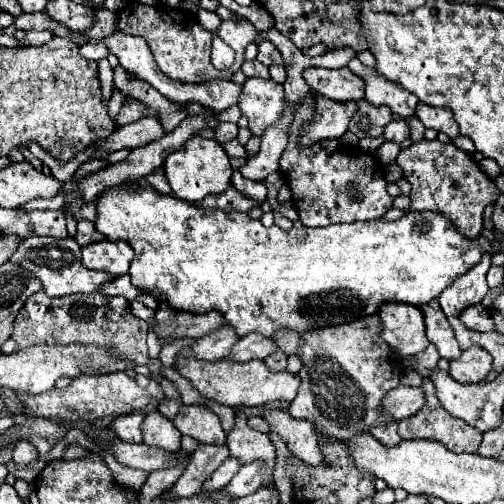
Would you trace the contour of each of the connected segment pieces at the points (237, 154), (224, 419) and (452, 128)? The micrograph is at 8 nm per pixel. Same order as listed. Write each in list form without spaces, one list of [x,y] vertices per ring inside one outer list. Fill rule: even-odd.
[[[236,139],[227,142],[223,145],[225,151],[227,152],[228,156],[230,158],[234,157],[234,158],[246,158],[247,156],[247,152],[246,149],[243,145],[239,144],[238,141],[236,141]]]
[[[207,400],[205,406],[209,406],[209,408],[219,416],[221,426],[223,426],[225,432],[229,432],[229,430],[233,428],[233,408],[223,406],[223,404],[217,404],[217,402],[213,402],[213,400]]]
[[[419,102],[415,114],[419,116],[419,120],[423,122],[425,128],[433,128],[437,132],[445,132],[451,138],[459,136],[459,126],[453,120],[453,114],[451,114],[449,108],[435,108],[435,106],[427,106],[427,104]]]

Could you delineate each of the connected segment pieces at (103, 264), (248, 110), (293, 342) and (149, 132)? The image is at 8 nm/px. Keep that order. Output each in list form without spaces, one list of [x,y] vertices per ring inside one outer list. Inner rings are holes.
[[[101,240],[81,248],[83,266],[89,270],[101,270],[111,274],[113,278],[127,274],[129,264],[133,260],[133,248],[127,242],[111,242]]]
[[[247,78],[237,106],[241,108],[243,116],[249,118],[249,130],[255,136],[261,136],[261,132],[279,118],[285,106],[283,86],[275,84],[273,80]]]
[[[281,330],[281,332],[277,332],[275,342],[277,342],[277,346],[285,354],[297,354],[299,348],[301,348],[301,336],[297,332],[293,332],[293,330]]]
[[[143,116],[133,124],[125,124],[121,128],[117,128],[109,138],[97,142],[99,148],[95,150],[93,158],[97,158],[103,152],[115,152],[115,150],[123,150],[123,148],[133,150],[133,148],[145,146],[161,136],[165,136],[163,124],[155,116]]]

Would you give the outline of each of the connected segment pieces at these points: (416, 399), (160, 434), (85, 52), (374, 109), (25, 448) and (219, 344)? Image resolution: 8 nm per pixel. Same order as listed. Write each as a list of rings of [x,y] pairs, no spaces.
[[[397,386],[395,390],[387,392],[387,396],[381,402],[381,410],[391,414],[395,420],[411,418],[425,406],[425,394],[421,388],[413,386]]]
[[[149,412],[143,422],[143,442],[147,446],[177,452],[181,448],[181,434],[171,420],[159,416],[159,412]]]
[[[89,42],[81,46],[81,56],[87,60],[99,60],[99,58],[107,58],[109,48],[103,42]]]
[[[359,100],[359,110],[349,122],[349,132],[357,138],[375,138],[383,134],[383,128],[393,120],[393,114],[387,106],[373,106],[367,100]]]
[[[19,440],[15,444],[15,450],[13,450],[13,462],[19,464],[19,466],[27,466],[27,464],[31,464],[35,460],[37,460],[35,446],[31,442],[27,442],[27,440]]]
[[[221,326],[217,330],[211,330],[209,334],[205,334],[203,338],[195,340],[191,344],[191,350],[193,350],[193,356],[197,360],[223,360],[225,356],[229,356],[233,344],[237,342],[237,334],[233,332],[233,328],[229,326]]]

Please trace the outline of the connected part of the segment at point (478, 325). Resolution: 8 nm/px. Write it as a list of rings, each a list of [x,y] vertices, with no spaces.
[[[475,304],[475,306],[465,308],[461,312],[461,322],[469,330],[479,330],[479,332],[493,330],[493,320],[491,320],[489,308],[485,308],[483,304]]]

